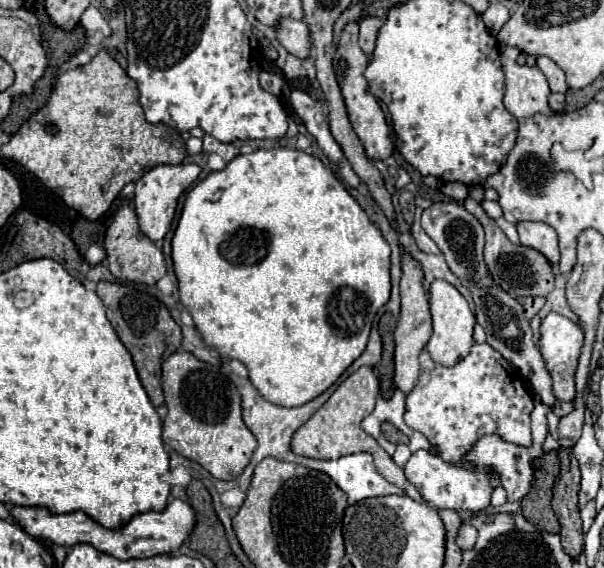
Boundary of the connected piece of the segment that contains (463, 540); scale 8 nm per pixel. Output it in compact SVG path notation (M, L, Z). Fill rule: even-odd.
M462 522L460 528L458 528L458 536L456 536L456 544L462 548L462 550L468 550L474 546L476 542L476 528L470 524L470 522Z

